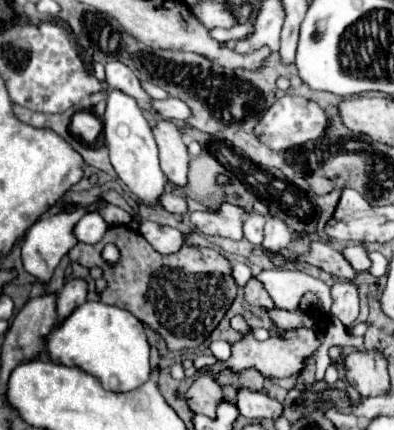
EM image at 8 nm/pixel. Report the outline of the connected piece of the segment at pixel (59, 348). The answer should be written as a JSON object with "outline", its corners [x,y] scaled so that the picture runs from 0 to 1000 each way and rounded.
{"outline":[[[213,702],[122,781],[122,819],[137,847],[188,851],[249,879],[279,912],[330,912],[381,879],[381,805],[365,753],[330,726],[259,702]]]}

